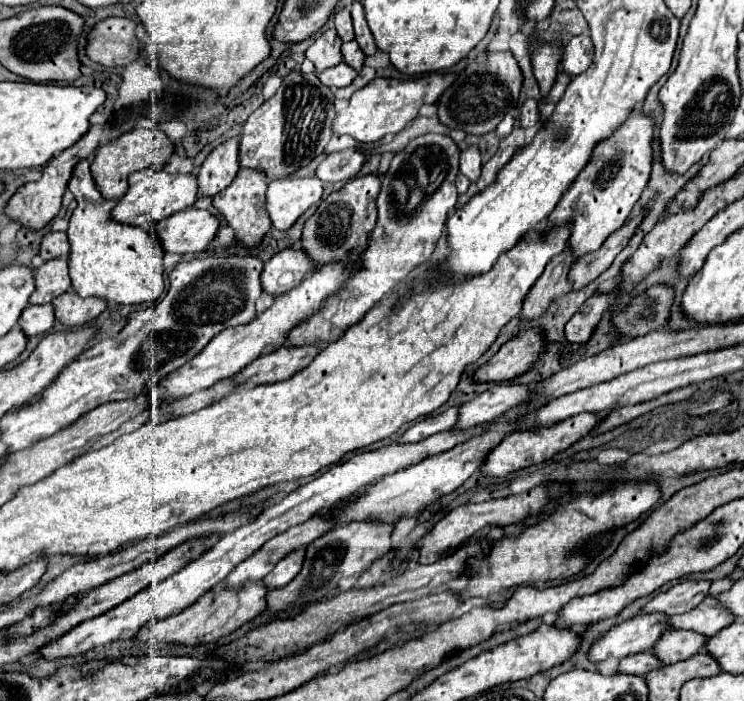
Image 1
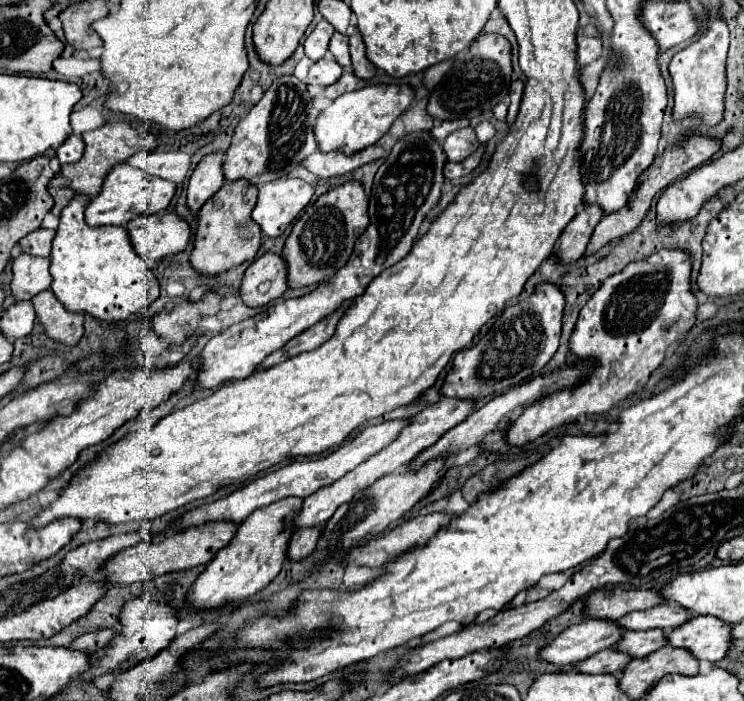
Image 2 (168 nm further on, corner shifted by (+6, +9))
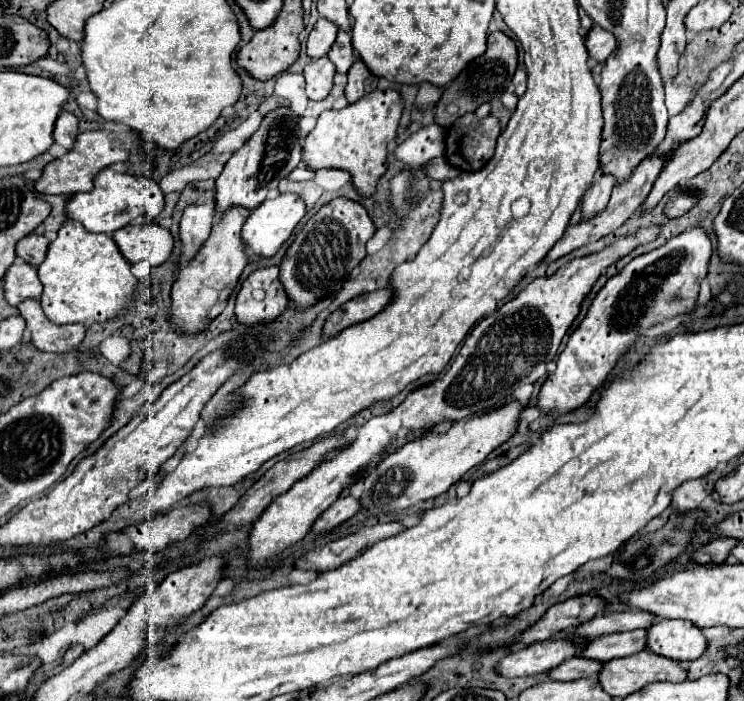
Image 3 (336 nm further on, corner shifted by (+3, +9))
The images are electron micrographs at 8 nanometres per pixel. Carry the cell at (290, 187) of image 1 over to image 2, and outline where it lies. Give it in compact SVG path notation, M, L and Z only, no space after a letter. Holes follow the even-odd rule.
M298 178L268 182L258 192L254 222L266 236L280 236L314 196L314 188Z

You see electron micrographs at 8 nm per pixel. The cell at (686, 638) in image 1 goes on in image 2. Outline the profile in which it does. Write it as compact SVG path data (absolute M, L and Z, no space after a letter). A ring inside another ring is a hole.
M654 628L654 630L644 630L644 632L624 632L620 642L616 642L614 650L626 652L632 658L644 658L656 652L658 648L662 648L664 644L666 644L664 630Z

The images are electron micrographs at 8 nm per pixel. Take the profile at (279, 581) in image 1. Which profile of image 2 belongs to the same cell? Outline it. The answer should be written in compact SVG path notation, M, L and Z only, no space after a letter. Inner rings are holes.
M312 526L312 528L300 528L292 534L290 546L288 546L288 558L290 560L302 560L308 554L312 554L312 550L316 548L316 542L320 538L320 530L324 526Z

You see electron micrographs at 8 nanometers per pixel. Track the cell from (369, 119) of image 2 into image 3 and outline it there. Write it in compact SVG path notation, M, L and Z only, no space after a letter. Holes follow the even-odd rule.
M393 88L373 90L371 94L341 110L325 110L303 142L303 160L307 160L309 168L313 170L341 168L351 172L355 188L361 194L371 196L375 192L375 182L387 168L387 144L395 138L401 114L403 100Z

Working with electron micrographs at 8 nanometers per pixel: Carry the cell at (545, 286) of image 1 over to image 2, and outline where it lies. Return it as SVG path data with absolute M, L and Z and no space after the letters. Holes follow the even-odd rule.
M584 206L584 210L572 218L560 236L558 256L562 258L562 264L576 262L586 252L592 230L600 222L602 214L604 210L600 210L600 206Z

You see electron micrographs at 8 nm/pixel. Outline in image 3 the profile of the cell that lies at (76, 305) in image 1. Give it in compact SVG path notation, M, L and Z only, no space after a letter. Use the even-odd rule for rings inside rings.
M31 298L27 302L21 302L19 314L27 322L27 336L25 342L31 340L31 344L37 350L43 352L71 352L75 350L83 338L85 338L85 326L75 324L75 326L59 326L51 324L41 308L41 302ZM31 334L31 338L29 338Z

